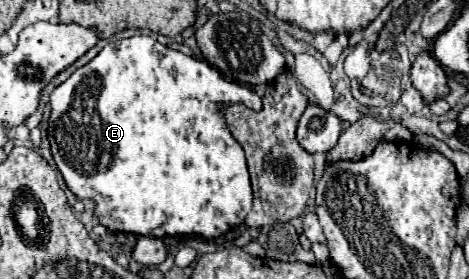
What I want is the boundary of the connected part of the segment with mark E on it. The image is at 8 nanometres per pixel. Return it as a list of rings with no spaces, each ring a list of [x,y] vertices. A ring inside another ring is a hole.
[[[134,34],[124,40],[112,40],[108,42],[86,66],[76,68],[68,80],[64,80],[60,86],[56,86],[50,94],[50,120],[48,120],[48,142],[54,156],[54,162],[58,170],[64,176],[66,186],[74,192],[78,198],[90,198],[94,200],[94,214],[98,216],[100,224],[106,226],[110,232],[132,232],[138,236],[176,236],[176,234],[198,234],[204,238],[218,238],[226,234],[230,228],[244,222],[246,214],[252,208],[252,186],[250,176],[246,168],[246,158],[242,146],[232,138],[224,116],[222,106],[230,102],[240,102],[252,110],[262,108],[260,96],[250,90],[248,86],[236,84],[226,80],[214,66],[210,66],[206,60],[196,60],[192,56],[186,56],[178,50],[172,50],[164,44],[160,44],[156,38],[146,34]]]

